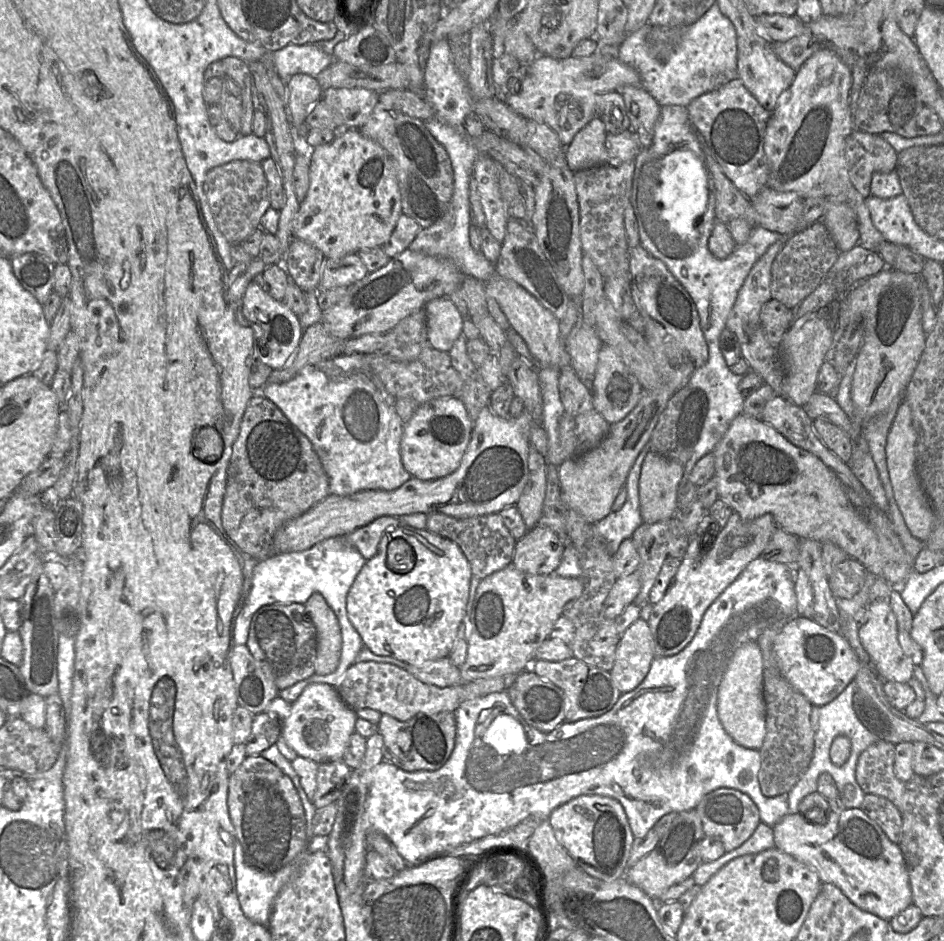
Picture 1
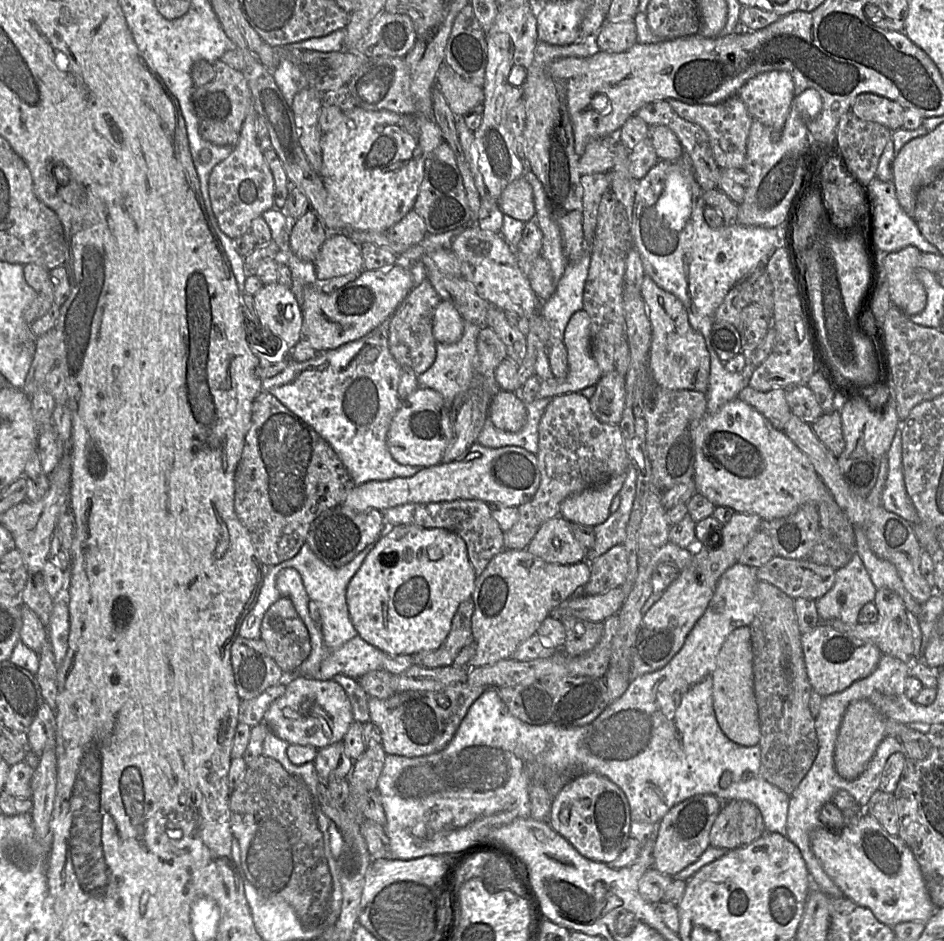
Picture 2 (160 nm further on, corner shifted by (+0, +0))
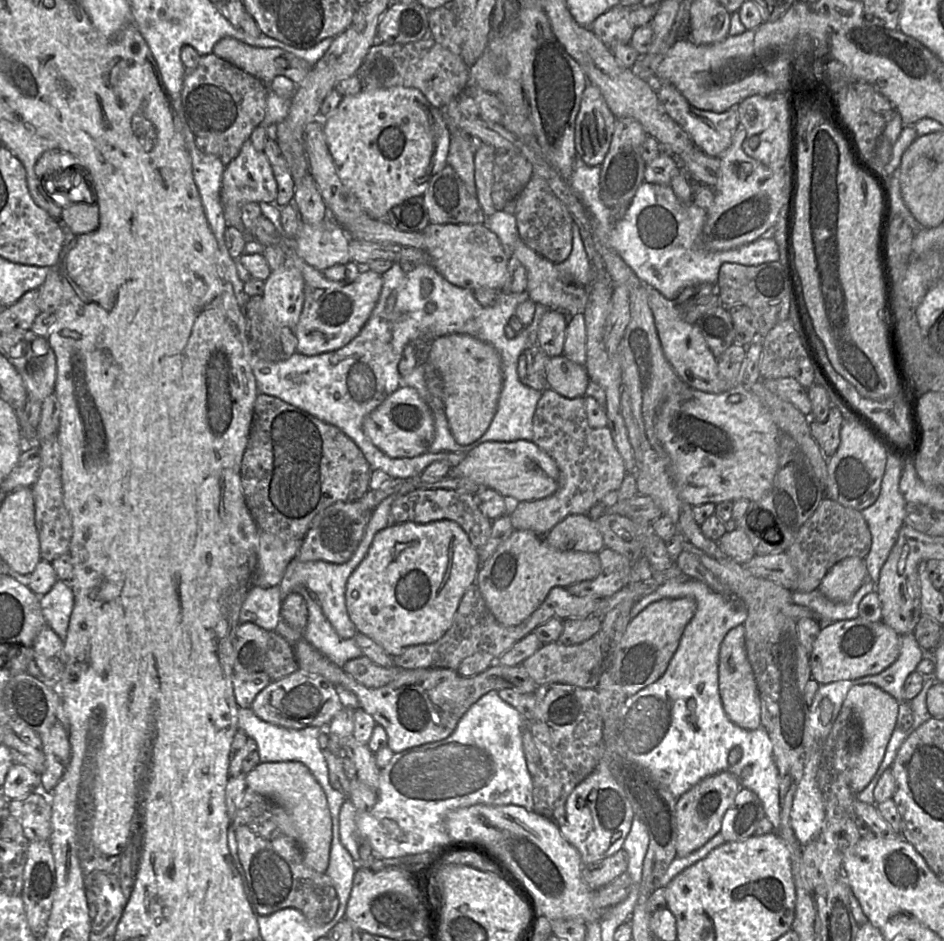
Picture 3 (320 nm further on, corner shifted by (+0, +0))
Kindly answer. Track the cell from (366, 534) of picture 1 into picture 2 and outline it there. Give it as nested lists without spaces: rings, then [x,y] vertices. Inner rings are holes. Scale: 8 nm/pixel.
[[[340,504],[322,512],[313,521],[306,543],[325,564],[339,568],[349,563],[367,546],[374,545],[384,531],[383,513],[378,509],[360,512]]]

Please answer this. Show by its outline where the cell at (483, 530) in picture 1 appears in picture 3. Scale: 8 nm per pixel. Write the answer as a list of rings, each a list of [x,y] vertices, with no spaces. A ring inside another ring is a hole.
[[[415,489],[397,497],[391,505],[390,525],[406,522],[428,524],[440,520],[456,522],[476,550],[484,546],[491,533],[492,522],[479,510],[473,494],[445,489]]]

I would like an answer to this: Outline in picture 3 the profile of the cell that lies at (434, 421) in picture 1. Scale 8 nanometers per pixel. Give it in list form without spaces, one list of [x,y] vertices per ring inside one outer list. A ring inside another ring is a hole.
[[[400,386],[375,410],[368,414],[362,424],[366,436],[390,458],[413,458],[428,452],[435,434],[434,415],[417,390]]]

